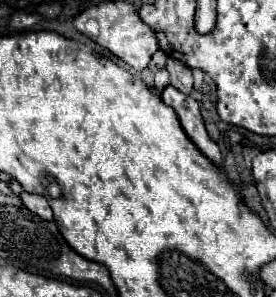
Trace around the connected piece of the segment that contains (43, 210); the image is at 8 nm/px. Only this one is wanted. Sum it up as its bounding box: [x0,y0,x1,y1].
[20,191,52,221]

